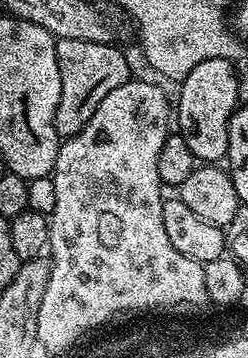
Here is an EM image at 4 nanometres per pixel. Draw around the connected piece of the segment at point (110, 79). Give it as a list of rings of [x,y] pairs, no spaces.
[[[74,38],[56,41],[58,70],[62,78],[62,94],[56,111],[56,132],[62,138],[77,136],[90,122],[94,110],[110,94],[130,79],[128,60],[119,52],[116,44],[78,42]]]

